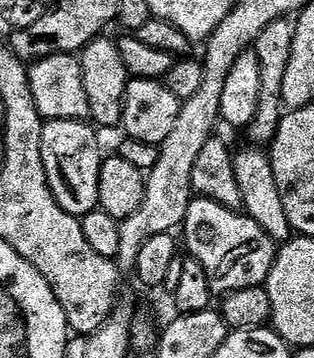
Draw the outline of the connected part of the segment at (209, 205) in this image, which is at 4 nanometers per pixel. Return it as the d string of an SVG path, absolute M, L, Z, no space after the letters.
M196 197L186 211L183 233L187 252L202 263L213 294L227 295L246 287L261 287L267 282L278 245L247 213L227 209L205 197Z

